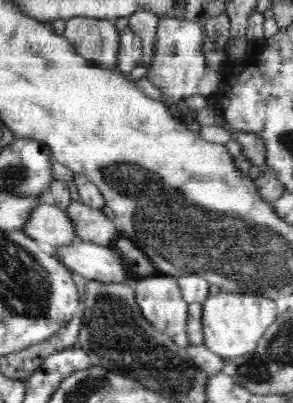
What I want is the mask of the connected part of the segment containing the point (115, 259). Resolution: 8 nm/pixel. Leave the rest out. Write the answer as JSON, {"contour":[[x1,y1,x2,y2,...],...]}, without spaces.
{"contour":[[79,238,69,246,57,247,59,262,81,276,102,283,125,283,131,277,114,247,101,246]]}

